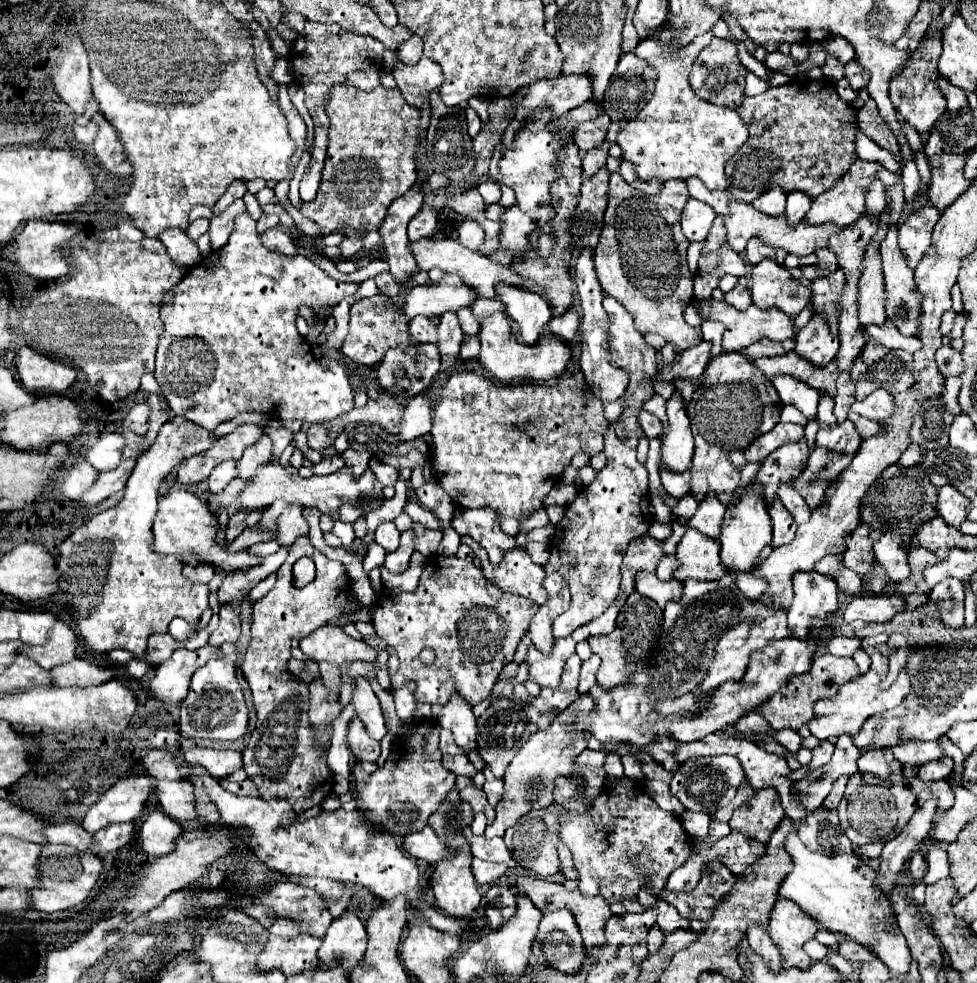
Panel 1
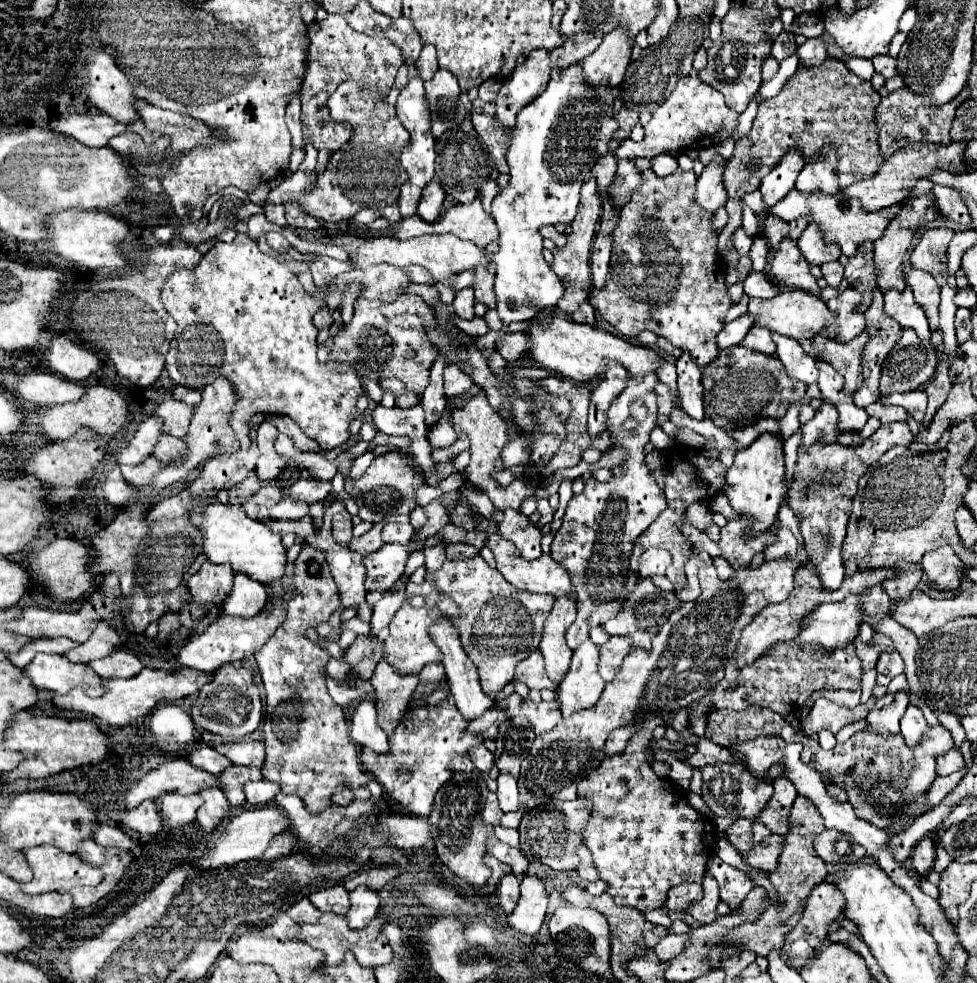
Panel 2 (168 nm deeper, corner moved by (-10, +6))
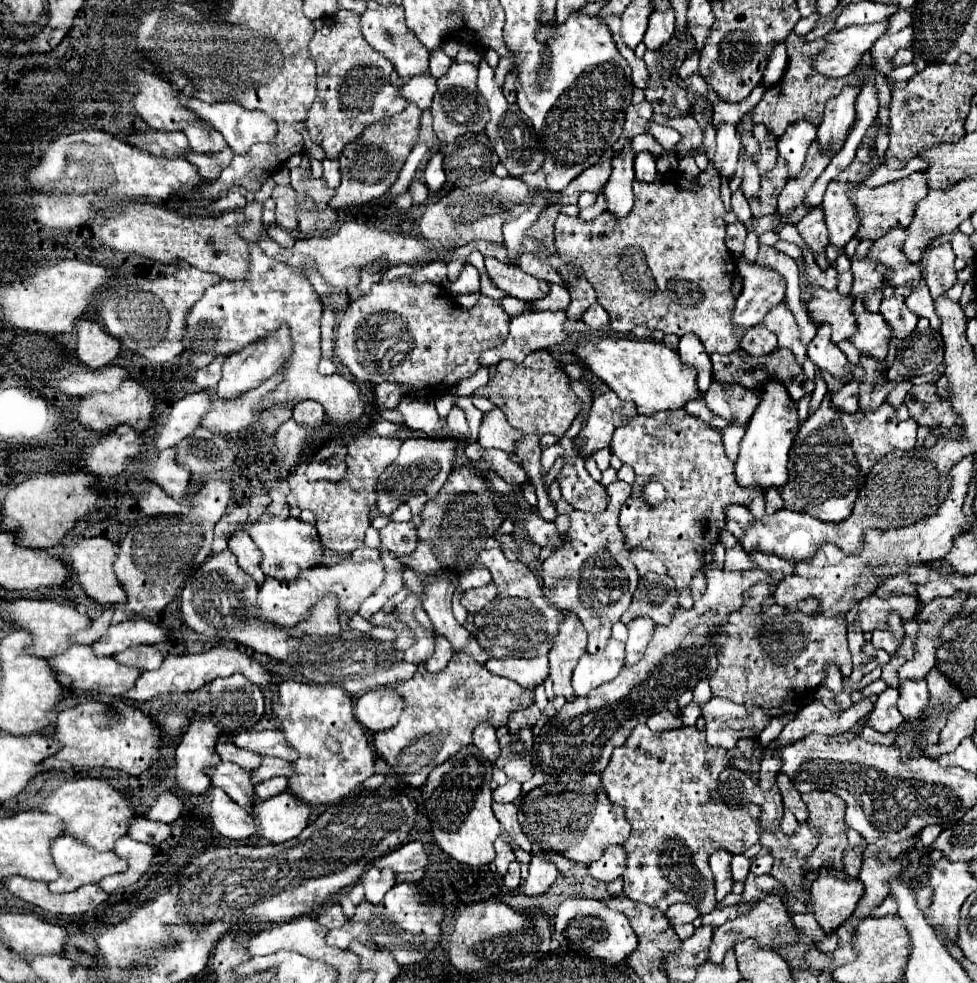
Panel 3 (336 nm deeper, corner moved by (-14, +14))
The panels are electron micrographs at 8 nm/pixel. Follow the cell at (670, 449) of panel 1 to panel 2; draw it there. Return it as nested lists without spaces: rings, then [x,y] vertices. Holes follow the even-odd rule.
[[[684,351],[676,361],[678,367],[678,399],[680,407],[694,419],[704,419],[702,407],[702,369],[694,365],[692,357]]]

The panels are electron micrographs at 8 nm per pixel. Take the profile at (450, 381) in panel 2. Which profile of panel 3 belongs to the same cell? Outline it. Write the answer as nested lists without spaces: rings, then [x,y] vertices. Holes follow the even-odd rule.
[[[526,311],[518,317],[514,317],[510,321],[510,335],[508,339],[496,347],[496,349],[488,349],[482,353],[482,365],[490,367],[490,365],[496,365],[500,363],[502,359],[508,359],[508,361],[514,361],[516,365],[520,365],[524,361],[526,355],[538,351],[538,349],[546,349],[546,347],[552,347],[552,345],[560,345],[562,341],[568,339],[568,331],[564,329],[564,321],[566,321],[566,311]]]

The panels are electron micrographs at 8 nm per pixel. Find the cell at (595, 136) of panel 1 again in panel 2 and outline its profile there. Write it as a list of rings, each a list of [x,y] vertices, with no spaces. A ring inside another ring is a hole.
[[[622,109],[622,111],[618,111],[616,113],[616,121],[618,121],[618,131],[614,133],[614,137],[616,139],[620,139],[620,141],[624,141],[628,135],[630,135],[630,131],[632,131],[632,127],[638,123],[638,115],[634,113],[634,111],[628,111],[628,109]]]

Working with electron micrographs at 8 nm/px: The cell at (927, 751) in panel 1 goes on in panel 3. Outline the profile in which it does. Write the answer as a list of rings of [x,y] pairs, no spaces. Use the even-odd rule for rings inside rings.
[[[906,679],[900,687],[898,711],[904,719],[918,719],[928,705],[928,689],[924,679]]]

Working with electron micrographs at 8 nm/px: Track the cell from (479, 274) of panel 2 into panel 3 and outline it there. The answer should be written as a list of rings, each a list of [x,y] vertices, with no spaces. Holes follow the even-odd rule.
[[[494,257],[486,259],[486,269],[496,287],[506,291],[510,297],[522,299],[522,301],[536,301],[548,295],[550,283],[536,279],[528,273],[524,273],[518,265],[504,265]]]

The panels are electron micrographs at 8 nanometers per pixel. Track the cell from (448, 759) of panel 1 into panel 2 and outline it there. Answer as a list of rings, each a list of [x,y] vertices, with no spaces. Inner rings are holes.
[[[484,745],[472,747],[472,749],[468,751],[468,757],[470,757],[470,761],[474,763],[474,767],[476,767],[478,771],[482,771],[482,773],[488,773],[488,771],[492,769],[492,765],[494,765],[494,757],[492,757],[492,753],[490,753]]]

